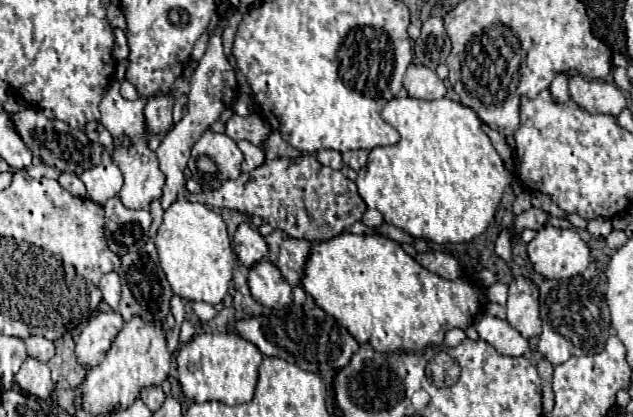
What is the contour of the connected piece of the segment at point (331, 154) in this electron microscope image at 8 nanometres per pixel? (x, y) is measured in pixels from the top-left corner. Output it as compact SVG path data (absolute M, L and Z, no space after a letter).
M320 151L320 153L318 153L318 161L320 161L322 165L332 167L332 169L342 169L342 165L344 165L338 151Z

